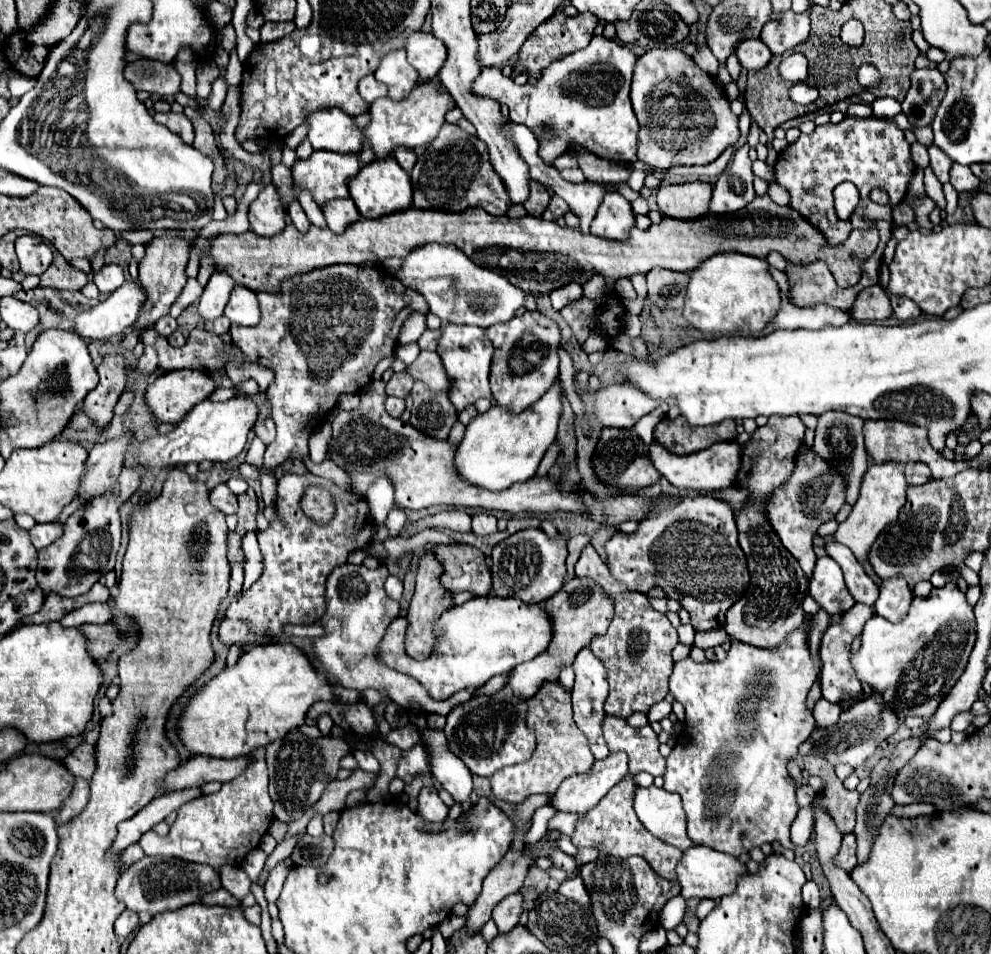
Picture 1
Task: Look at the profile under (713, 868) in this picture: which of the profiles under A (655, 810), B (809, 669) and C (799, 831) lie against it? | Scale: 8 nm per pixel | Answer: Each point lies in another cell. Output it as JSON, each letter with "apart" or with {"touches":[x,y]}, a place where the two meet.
{"A":{"touches":[690,847]},"B":{"touches":[718,851]},"C":"apart"}

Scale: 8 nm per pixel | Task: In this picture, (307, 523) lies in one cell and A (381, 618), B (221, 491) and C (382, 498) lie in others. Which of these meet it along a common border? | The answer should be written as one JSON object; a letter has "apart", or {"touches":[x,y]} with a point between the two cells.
{"A":{"touches":[324,590]},"B":"apart","C":{"touches":[369,511]}}

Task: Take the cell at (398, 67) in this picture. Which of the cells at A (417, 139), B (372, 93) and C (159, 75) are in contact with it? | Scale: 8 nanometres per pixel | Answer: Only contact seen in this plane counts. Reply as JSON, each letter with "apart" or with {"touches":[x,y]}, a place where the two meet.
{"A":{"touches":[406,95]},"B":{"touches":[381,83]},"C":"apart"}

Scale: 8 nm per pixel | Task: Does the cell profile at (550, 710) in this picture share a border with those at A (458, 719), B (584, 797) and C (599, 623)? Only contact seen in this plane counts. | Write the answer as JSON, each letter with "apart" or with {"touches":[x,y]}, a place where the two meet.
{"A":{"touches":[534,747]},"B":{"touches":[573,775]},"C":{"touches":[540,687]}}

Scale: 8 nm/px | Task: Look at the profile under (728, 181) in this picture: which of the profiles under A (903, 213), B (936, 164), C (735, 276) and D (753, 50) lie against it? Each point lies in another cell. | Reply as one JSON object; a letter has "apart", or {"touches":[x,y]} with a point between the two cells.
{"A":"apart","B":"apart","C":"apart","D":"apart"}

